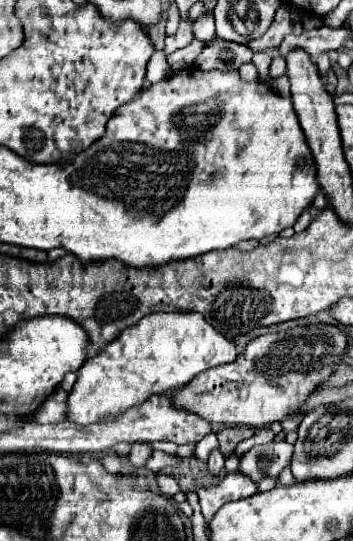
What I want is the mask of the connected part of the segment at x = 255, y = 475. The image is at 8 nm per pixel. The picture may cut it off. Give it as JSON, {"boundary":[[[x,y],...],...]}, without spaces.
{"boundary":[[[287,441],[255,445],[251,451],[243,455],[239,471],[249,475],[255,483],[259,483],[259,479],[265,475],[277,479],[279,473],[291,463],[291,455],[293,455],[293,445],[289,445]]]}

